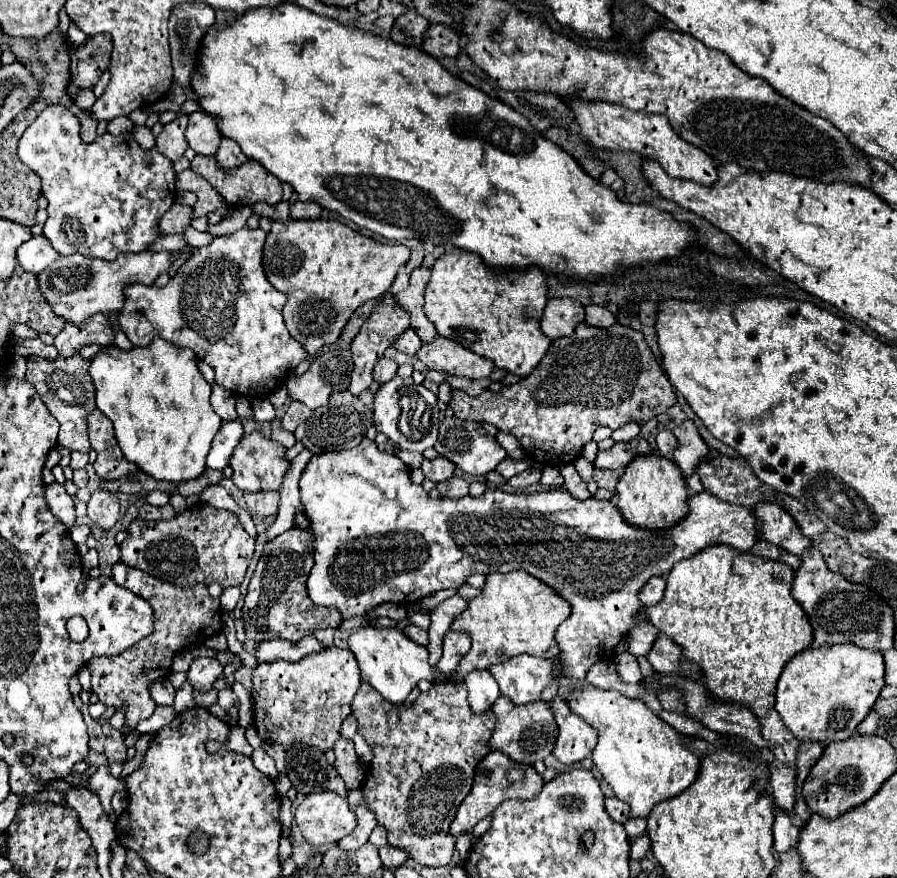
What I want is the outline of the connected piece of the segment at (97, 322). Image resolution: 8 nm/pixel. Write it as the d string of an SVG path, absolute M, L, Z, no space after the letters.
M102 313L94 315L92 319L86 319L80 325L66 325L58 335L56 335L56 349L60 355L70 357L80 351L84 345L112 345L116 337L116 331L110 323L110 319Z

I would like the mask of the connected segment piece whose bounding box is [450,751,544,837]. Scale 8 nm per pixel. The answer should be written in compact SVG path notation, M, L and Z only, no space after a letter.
M492 751L478 765L478 773L474 777L472 791L462 801L462 805L458 807L458 813L456 813L456 817L454 817L452 825L450 825L450 833L454 837L458 837L460 833L470 831L478 821L488 817L506 799L532 799L532 797L536 797L540 793L542 785L544 785L544 781L542 781L542 777L536 773L536 769L532 765L518 763L518 761L502 755L500 751Z

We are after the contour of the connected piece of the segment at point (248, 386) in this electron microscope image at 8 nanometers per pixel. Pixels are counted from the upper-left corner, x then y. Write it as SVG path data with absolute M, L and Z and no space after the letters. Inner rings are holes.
M244 227L230 237L226 235L214 237L206 247L198 249L198 255L194 249L194 255L178 269L178 273L164 287L142 285L142 283L126 285L124 291L126 303L118 311L120 329L136 347L146 347L156 335L170 341L176 347L188 347L196 353L200 361L206 361L214 369L216 383L222 385L224 389L232 391L234 395L266 397L288 377L288 371L296 369L298 363L306 359L306 351L296 339L290 337L290 333L284 327L282 309L286 303L286 293L270 287L270 281L264 275L262 269L264 241L266 233L262 229L252 231ZM144 317L152 325L152 331L142 337L138 335L138 325L142 323Z

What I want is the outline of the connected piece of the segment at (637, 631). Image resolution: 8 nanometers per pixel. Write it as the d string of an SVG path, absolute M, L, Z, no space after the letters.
M650 621L638 623L638 627L634 627L634 631L630 631L630 635L628 635L628 641L630 641L628 651L634 653L636 657L646 655L650 645L654 645L654 639L658 639L658 633L660 631Z

